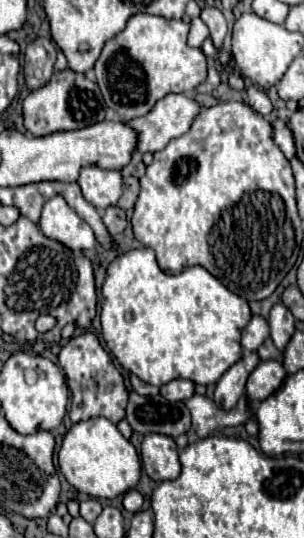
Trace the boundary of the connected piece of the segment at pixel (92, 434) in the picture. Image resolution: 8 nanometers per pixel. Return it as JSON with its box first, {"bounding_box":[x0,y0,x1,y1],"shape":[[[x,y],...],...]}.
{"bounding_box":[58,417,142,499],"shape":[[[104,417],[74,423],[62,441],[58,461],[66,481],[96,499],[114,499],[128,493],[138,485],[142,473],[136,447],[116,429],[112,421]]]}

